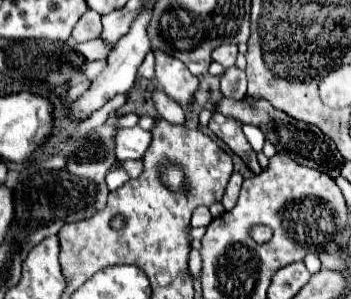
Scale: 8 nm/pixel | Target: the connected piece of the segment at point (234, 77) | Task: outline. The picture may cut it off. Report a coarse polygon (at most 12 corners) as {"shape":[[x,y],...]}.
{"shape":[[231,66],[221,76],[221,92],[241,100],[247,92],[245,72]]}

